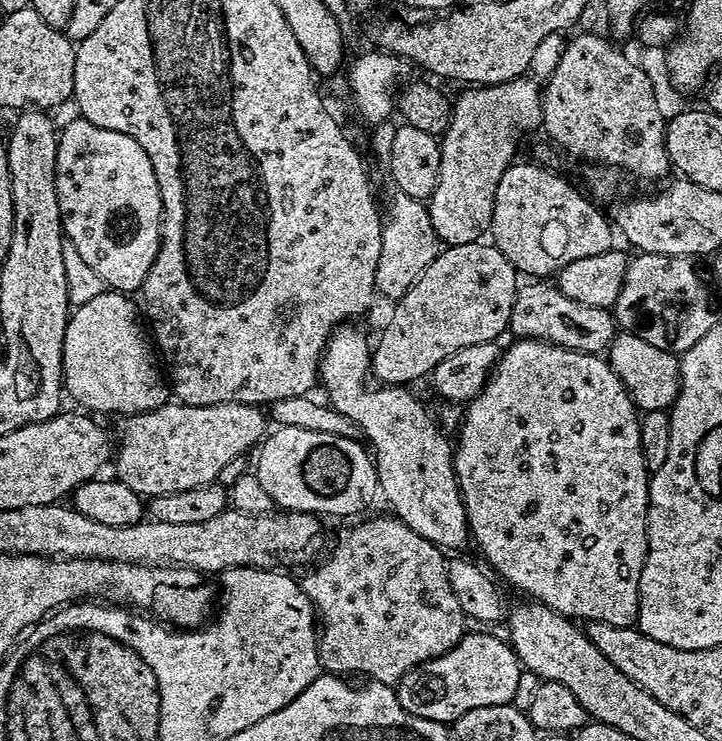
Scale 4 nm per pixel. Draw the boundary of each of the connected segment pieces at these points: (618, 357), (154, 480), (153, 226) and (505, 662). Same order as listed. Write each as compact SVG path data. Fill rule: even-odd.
M620 330L606 349L606 359L621 382L628 387L628 393L641 413L671 409L680 392L680 362L677 353L658 350L658 346L650 346L646 338L637 336L635 332Z
M169 402L149 412L123 417L119 423L124 445L114 456L115 479L130 486L141 498L151 498L215 483L230 462L265 437L268 418L253 404L190 406Z
M75 118L64 130L59 133L59 144L57 146L57 166L56 166L56 192L60 215L63 217L63 235L68 236L75 245L78 253L82 254L82 259L98 274L109 289L132 294L132 291L143 289L144 279L154 262L154 258L160 249L160 220L164 216L162 210L162 198L160 197L160 187L158 178L154 174L154 166L150 166L150 158L146 158L146 150L134 138L130 138L124 132L106 130L102 126L94 126L94 122L83 118Z
M469 631L446 654L409 670L395 685L396 701L410 714L451 725L462 714L478 706L511 704L520 688L522 665L507 639L491 636L491 631Z

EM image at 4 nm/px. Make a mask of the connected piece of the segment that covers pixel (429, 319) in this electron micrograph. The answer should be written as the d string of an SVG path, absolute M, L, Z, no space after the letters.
M488 242L474 244L454 244L444 253L439 253L420 273L417 280L407 285L403 295L395 301L396 309L388 320L388 325L380 332L380 341L372 348L373 377L377 376L384 386L408 386L419 376L427 377L450 354L466 346L492 344L503 332L509 331L508 319L512 313L518 273L516 267Z

